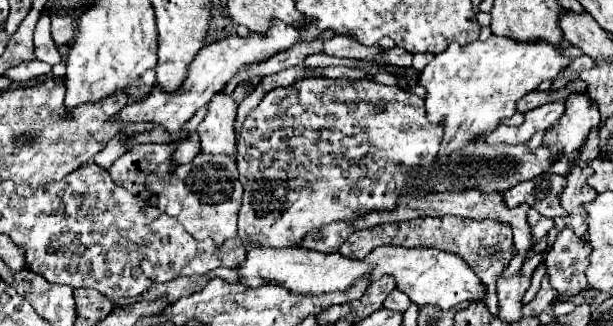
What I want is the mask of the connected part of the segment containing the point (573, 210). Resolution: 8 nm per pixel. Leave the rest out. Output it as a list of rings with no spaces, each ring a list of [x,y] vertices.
[[[575,166],[567,176],[567,188],[561,194],[561,206],[567,210],[567,216],[555,218],[557,228],[569,226],[575,234],[585,234],[585,204],[597,196],[597,192],[587,184],[591,174],[593,170],[589,166]]]

